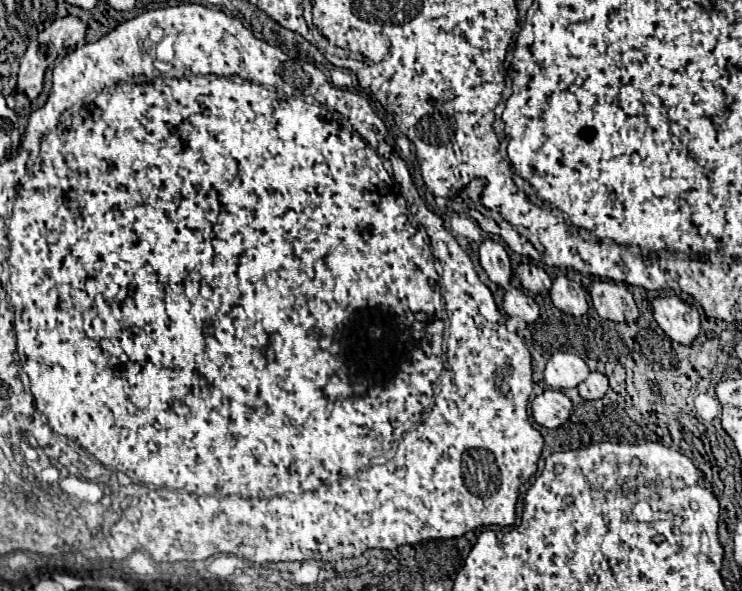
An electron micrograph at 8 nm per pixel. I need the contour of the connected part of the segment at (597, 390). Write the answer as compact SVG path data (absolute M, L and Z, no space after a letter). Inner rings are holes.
M590 373L586 381L578 385L578 391L584 399L602 399L608 391L608 377L604 373Z

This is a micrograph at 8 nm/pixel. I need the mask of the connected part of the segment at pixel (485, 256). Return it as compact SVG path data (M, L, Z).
M486 239L480 243L480 263L484 267L484 271L488 273L490 281L494 281L496 285L504 287L510 281L512 275L512 267L510 267L510 257L504 249L502 243Z

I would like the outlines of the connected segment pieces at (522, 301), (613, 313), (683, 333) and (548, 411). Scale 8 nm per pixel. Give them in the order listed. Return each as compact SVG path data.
M512 287L506 291L504 295L504 311L508 315L518 315L522 317L526 323L534 323L540 315L538 303L534 301L534 297L530 297L528 293Z
M594 281L590 287L590 297L602 319L616 323L638 319L638 307L626 285L618 285L614 281Z
M662 295L652 301L652 313L662 331L676 343L690 345L700 331L700 315L678 295Z
M546 389L532 401L532 415L542 427L556 429L572 415L572 401L558 389Z

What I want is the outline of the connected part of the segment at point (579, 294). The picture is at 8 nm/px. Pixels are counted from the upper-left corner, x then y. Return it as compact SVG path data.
M558 275L552 281L552 289L550 289L550 299L552 303L562 309L564 313L570 315L584 315L588 311L588 303L586 303L586 293L582 289L580 283L568 279L566 275Z

